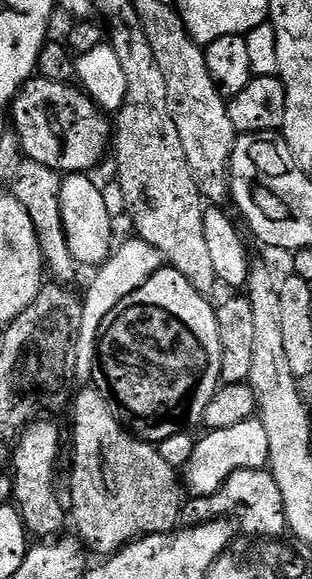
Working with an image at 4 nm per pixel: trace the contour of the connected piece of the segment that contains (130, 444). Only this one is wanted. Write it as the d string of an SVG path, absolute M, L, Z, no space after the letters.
M94 386L80 387L74 393L70 412L75 423L71 432L75 453L71 456L69 520L75 523L74 531L84 545L99 558L106 558L140 536L180 527L185 503L181 480L177 469L161 458L158 447L131 435Z

